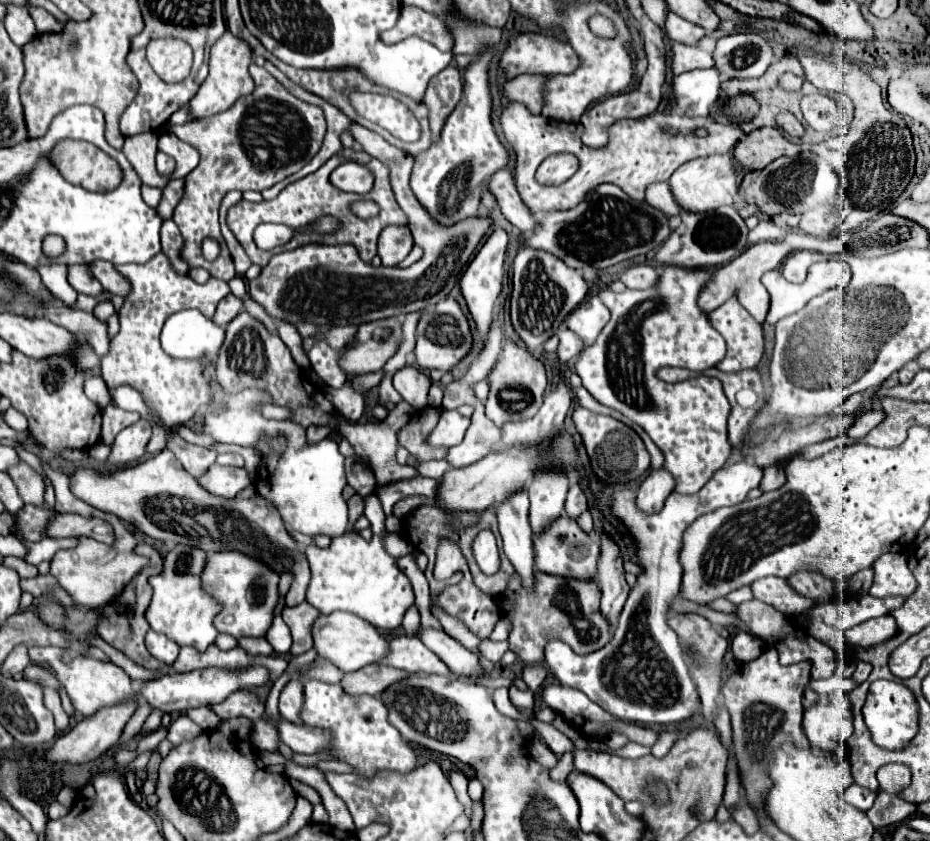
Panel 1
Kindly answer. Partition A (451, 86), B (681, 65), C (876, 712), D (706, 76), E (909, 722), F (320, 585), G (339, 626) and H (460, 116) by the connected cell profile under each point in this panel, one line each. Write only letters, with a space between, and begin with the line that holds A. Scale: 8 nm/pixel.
A
B
C E
D
F
G
H

